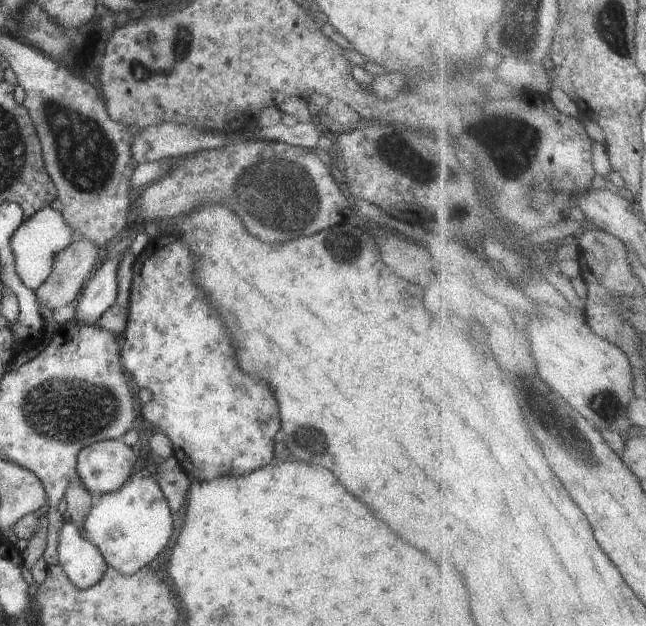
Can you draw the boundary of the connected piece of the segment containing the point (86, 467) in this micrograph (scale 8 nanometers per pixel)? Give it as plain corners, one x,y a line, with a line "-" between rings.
121,439
100,441
78,453
77,474
82,484
99,496
120,490
130,478
134,464
134,450

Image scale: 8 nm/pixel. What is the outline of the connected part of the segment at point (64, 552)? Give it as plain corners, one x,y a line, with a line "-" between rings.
65,522
60,530
57,552
64,574
80,590
100,582
108,568
100,550
71,522

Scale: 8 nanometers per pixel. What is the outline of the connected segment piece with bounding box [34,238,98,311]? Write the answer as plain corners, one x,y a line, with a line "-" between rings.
86,238
73,239
68,248
60,250
52,264
52,274
34,292
40,307
54,310
68,306
82,290
98,258
98,249

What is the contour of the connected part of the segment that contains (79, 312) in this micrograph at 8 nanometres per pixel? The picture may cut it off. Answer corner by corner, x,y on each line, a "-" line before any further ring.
118,256
106,260
94,274
94,278
86,284
74,312
74,322
96,324
102,314
115,304
118,296
116,270
120,261
121,258

